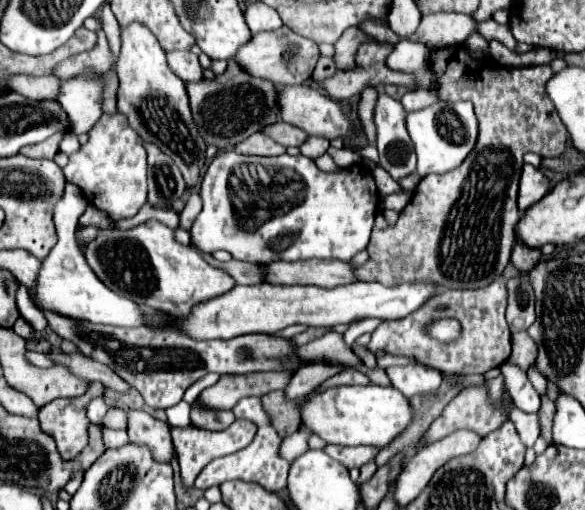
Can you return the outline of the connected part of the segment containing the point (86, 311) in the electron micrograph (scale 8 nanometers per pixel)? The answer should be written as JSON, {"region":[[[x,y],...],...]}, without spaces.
{"region":[[[66,184],[66,194],[56,204],[56,210],[54,210],[58,242],[50,250],[50,254],[42,260],[32,300],[40,310],[54,312],[60,316],[68,316],[72,320],[86,320],[86,322],[96,322],[96,324],[138,328],[138,326],[142,326],[142,310],[136,304],[132,304],[132,300],[118,296],[116,292],[110,292],[110,288],[104,286],[96,278],[92,268],[88,268],[84,254],[76,244],[74,232],[78,226],[78,218],[84,214],[86,206],[88,206],[88,200],[84,198],[82,190],[74,184]]]}

